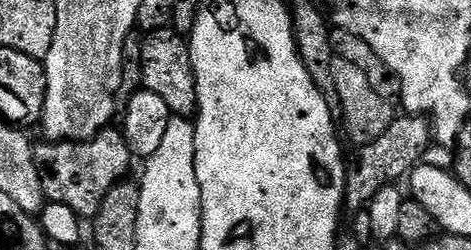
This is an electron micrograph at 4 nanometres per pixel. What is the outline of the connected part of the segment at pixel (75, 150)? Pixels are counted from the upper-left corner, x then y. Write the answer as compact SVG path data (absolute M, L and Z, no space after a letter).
M104 129L93 139L55 141L38 156L43 176L44 196L52 203L67 205L80 217L93 217L105 201L109 189L124 178L131 167L133 156L122 130Z

